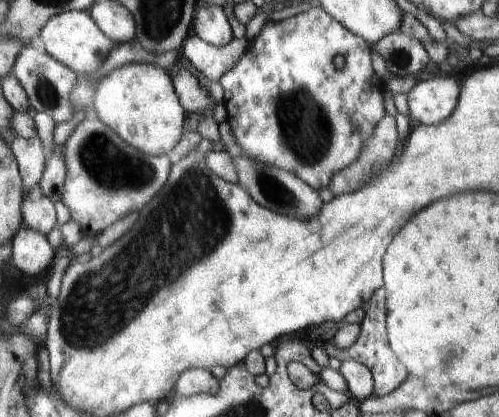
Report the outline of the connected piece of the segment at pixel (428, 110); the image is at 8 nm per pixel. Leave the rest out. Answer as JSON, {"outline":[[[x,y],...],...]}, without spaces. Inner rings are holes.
{"outline":[[[450,74],[418,81],[407,93],[409,114],[426,126],[440,124],[456,109],[458,93],[460,89]]]}

